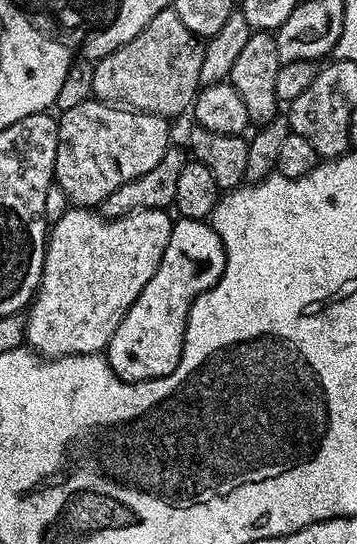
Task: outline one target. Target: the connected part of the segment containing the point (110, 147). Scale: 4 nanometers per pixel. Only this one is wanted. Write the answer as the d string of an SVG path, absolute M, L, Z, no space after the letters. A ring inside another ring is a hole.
M93 98L63 111L57 121L54 181L57 188L64 190L67 201L80 208L101 206L116 186L124 186L124 182L132 182L140 178L140 174L148 174L148 170L152 170L152 166L156 166L156 162L160 162L172 147L171 121L167 117L104 104Z

